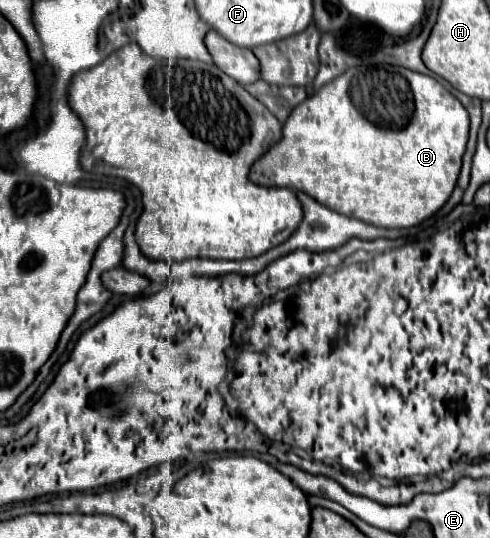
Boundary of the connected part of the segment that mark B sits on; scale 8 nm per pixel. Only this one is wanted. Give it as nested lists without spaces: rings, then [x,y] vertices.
[[[371,64],[371,68],[369,66],[353,66],[353,68],[345,70],[341,76],[337,76],[335,80],[331,80],[329,84],[315,90],[313,96],[309,96],[297,108],[293,108],[293,112],[289,114],[289,118],[283,124],[283,138],[277,144],[273,144],[251,166],[249,178],[251,178],[251,182],[255,182],[259,186],[283,186],[289,190],[301,190],[301,192],[309,194],[313,200],[317,200],[319,204],[325,204],[327,208],[341,212],[343,216],[353,216],[357,220],[365,220],[367,224],[373,224],[379,228],[409,228],[409,226],[417,226],[425,218],[433,216],[451,196],[451,192],[457,184],[459,170],[461,170],[461,156],[465,152],[467,136],[469,136],[467,110],[435,78],[401,68],[401,66],[391,66],[391,64]]]

